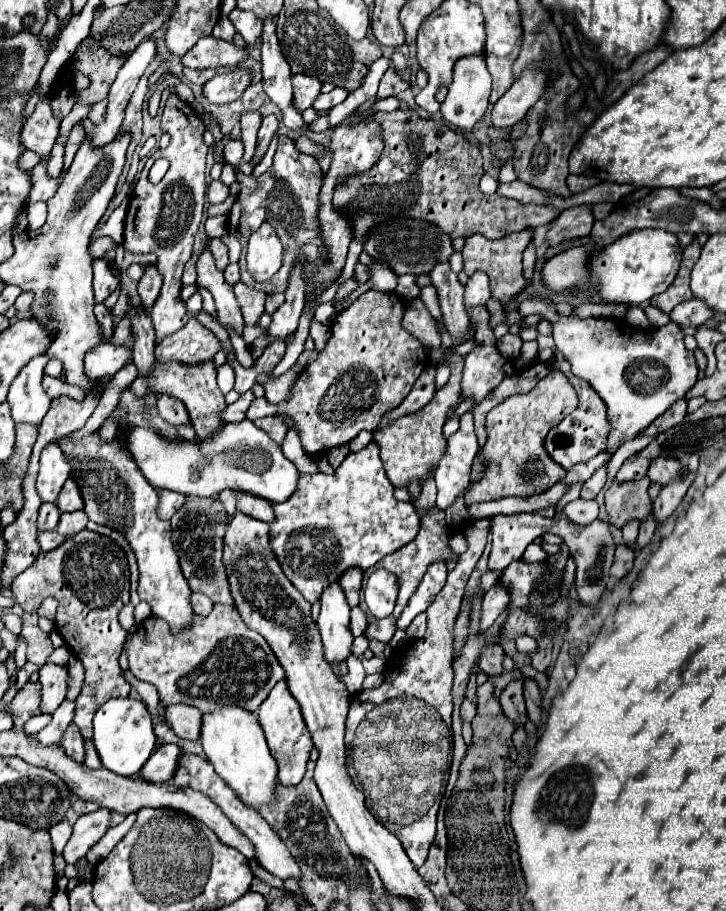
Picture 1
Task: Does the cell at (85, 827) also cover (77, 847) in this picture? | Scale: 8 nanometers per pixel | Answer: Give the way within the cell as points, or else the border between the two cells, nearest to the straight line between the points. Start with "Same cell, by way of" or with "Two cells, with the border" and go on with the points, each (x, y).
Same cell, by way of (78, 833)

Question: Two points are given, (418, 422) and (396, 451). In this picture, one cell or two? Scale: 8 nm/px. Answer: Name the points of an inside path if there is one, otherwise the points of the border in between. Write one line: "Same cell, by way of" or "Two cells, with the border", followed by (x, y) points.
Same cell, by way of (401, 434)

